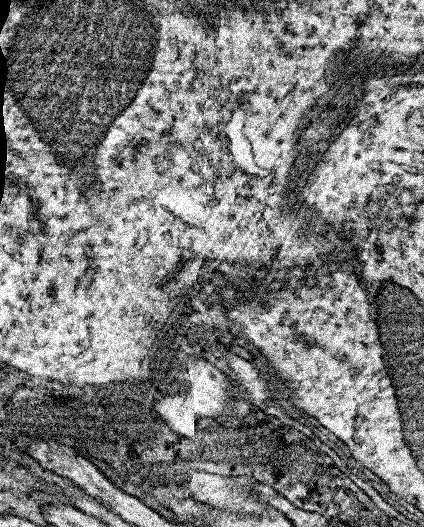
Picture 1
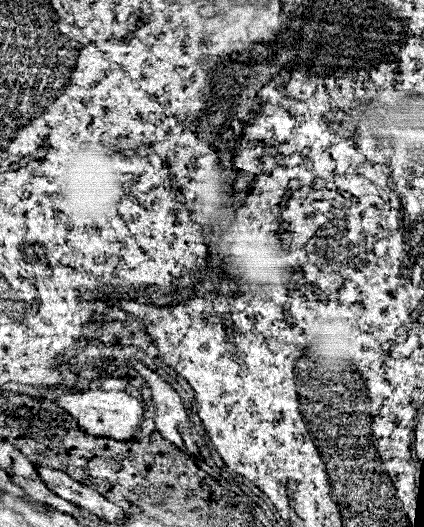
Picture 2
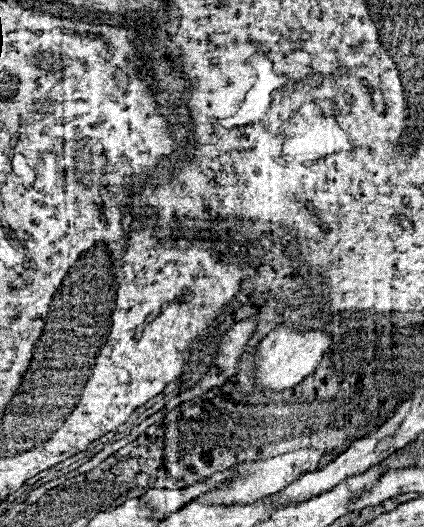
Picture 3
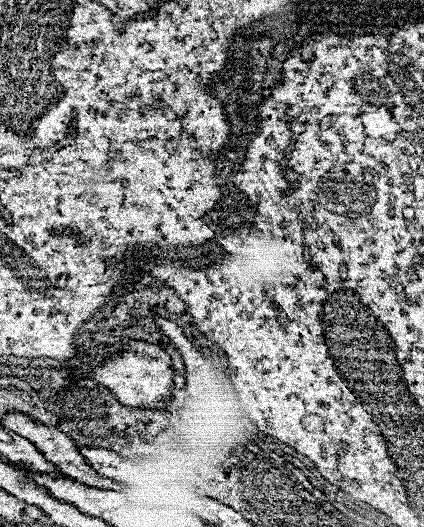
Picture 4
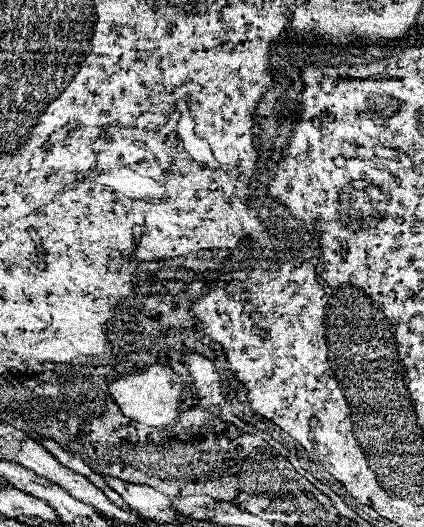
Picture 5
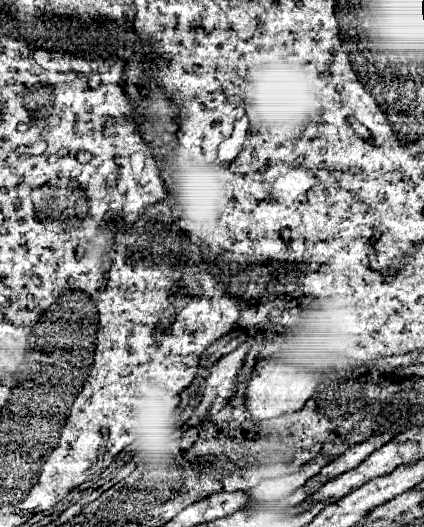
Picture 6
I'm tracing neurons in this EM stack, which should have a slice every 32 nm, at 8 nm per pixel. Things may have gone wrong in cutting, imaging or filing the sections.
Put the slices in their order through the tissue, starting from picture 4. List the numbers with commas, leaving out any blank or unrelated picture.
4, 2, 6, 5, 1, 3

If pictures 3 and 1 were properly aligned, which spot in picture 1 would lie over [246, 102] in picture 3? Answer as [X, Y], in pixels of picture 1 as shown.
[249, 152]

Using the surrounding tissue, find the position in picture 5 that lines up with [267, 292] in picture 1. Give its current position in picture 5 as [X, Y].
[232, 280]

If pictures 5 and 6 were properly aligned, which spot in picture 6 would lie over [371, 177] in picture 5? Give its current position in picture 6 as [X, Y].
[49, 175]

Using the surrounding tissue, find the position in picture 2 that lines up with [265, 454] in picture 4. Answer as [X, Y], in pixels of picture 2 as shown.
[233, 491]

